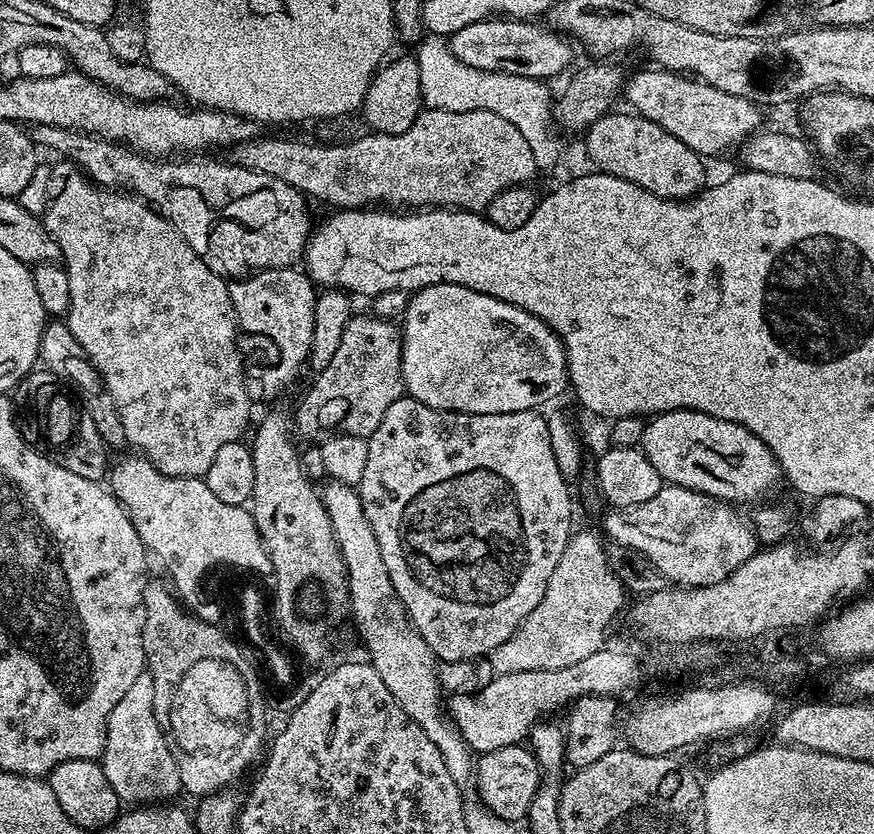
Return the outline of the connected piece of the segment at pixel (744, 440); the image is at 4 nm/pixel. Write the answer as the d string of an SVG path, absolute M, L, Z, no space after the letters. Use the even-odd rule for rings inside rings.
M674 410L651 417L644 426L642 451L658 470L661 481L701 492L729 506L759 505L763 501L760 499L782 480L774 454L750 430L694 410Z

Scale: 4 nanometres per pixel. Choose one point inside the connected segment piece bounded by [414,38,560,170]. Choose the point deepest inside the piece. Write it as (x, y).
(446, 84)

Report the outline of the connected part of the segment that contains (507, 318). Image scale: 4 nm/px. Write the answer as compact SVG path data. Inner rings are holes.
M431 284L411 293L400 328L400 369L405 393L439 412L531 412L569 387L564 344L552 328L524 308L453 284Z

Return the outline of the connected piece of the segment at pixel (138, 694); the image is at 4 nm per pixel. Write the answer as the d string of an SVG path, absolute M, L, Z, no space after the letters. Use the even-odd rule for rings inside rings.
M146 670L139 676L134 686L126 690L126 698L114 706L114 710L108 719L106 726L106 746L102 757L107 766L105 772L107 781L114 790L114 794L121 802L128 806L160 806L165 802L172 802L176 795L181 795L180 775L178 774L178 762L174 762L172 747L164 737L164 728L158 722L154 710L154 682L152 675Z

